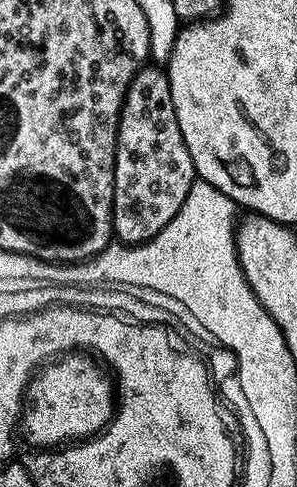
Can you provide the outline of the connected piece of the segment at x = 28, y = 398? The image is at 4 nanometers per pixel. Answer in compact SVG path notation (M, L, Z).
M70 352L34 373L25 391L19 426L25 429L30 447L60 448L100 433L113 419L114 409L115 382L110 371L88 353Z

